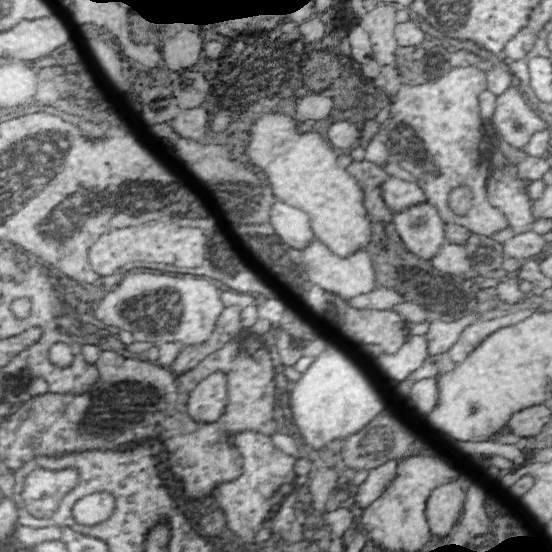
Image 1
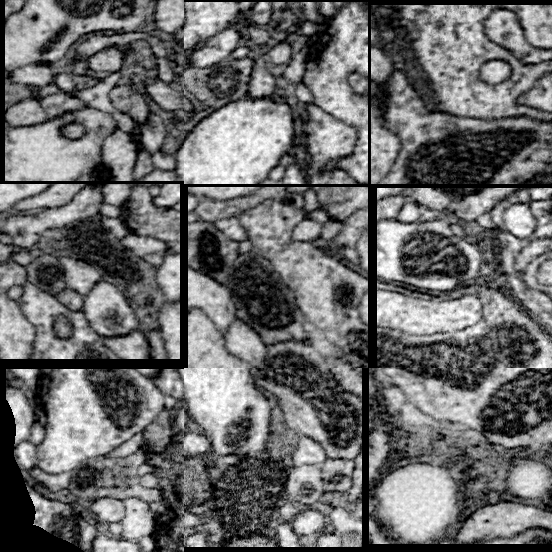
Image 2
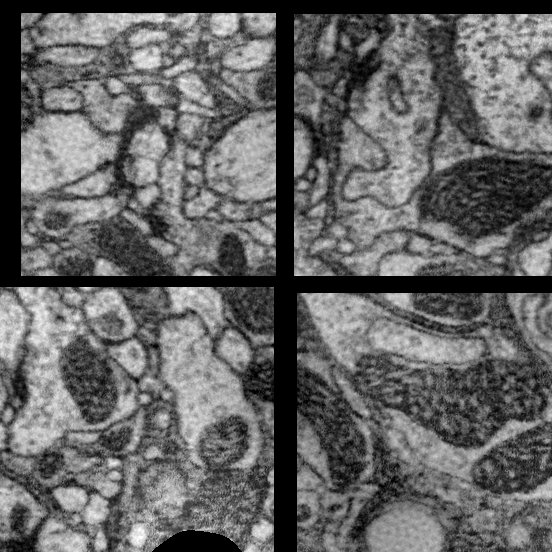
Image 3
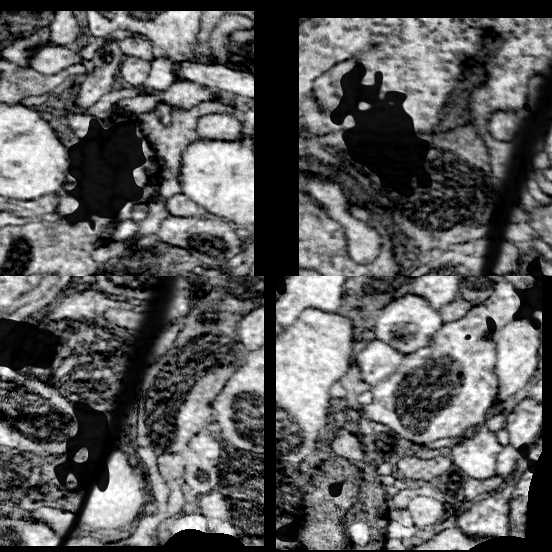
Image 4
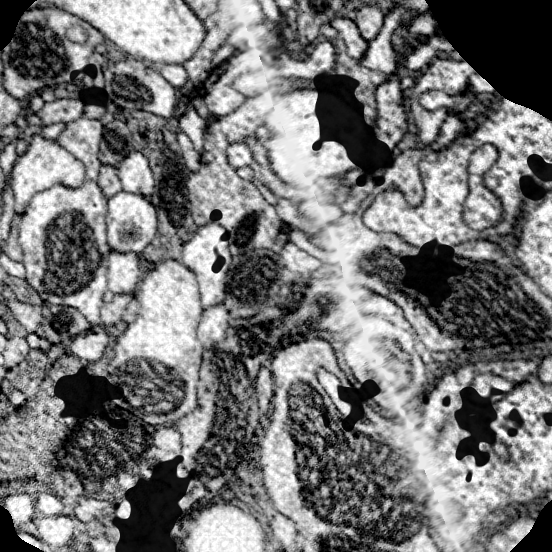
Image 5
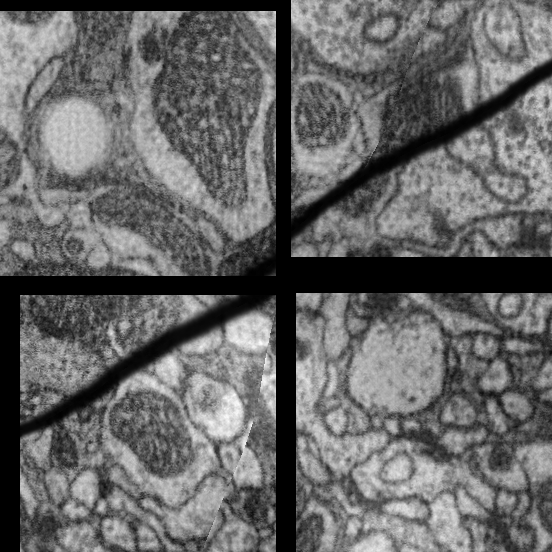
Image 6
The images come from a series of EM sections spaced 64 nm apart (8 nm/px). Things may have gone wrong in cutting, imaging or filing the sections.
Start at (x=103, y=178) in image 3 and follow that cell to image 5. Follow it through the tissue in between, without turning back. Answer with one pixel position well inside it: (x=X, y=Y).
(x=175, y=76)

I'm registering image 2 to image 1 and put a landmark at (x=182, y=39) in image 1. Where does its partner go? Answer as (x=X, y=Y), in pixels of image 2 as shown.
(x=309, y=534)

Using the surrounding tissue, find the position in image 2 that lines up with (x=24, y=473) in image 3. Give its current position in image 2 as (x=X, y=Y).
(x=60, y=494)

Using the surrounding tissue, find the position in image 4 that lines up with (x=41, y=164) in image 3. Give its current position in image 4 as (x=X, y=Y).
(x=234, y=192)

